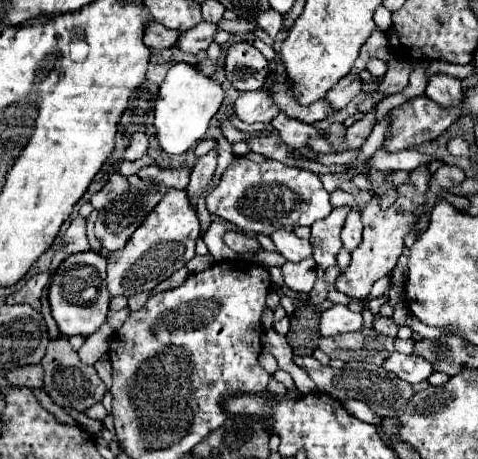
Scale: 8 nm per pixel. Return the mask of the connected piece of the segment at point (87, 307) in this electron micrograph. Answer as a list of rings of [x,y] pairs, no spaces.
[[[95,251],[77,253],[67,257],[55,277],[53,285],[49,289],[49,303],[51,303],[51,315],[57,321],[63,335],[81,335],[89,337],[95,333],[109,315],[109,291],[107,291],[107,259],[103,259]]]

